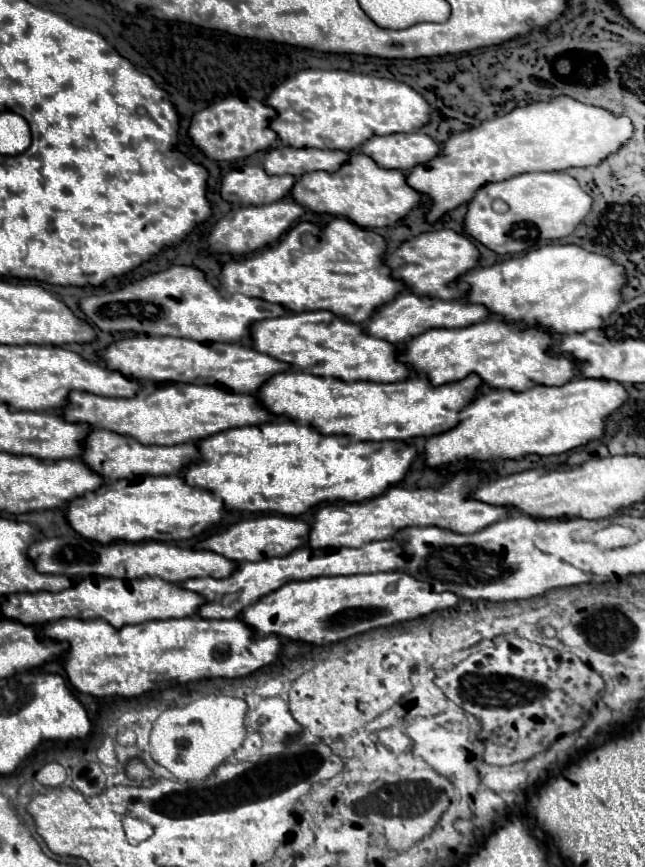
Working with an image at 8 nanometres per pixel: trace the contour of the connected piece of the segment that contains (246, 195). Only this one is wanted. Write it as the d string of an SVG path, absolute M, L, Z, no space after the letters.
M245 166L231 170L221 184L221 196L235 204L273 204L289 196L295 178L271 176L261 166Z

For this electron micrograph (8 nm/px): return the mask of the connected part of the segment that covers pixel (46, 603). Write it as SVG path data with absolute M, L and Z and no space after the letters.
M83 578L73 588L63 592L29 592L29 594L11 594L1 598L1 614L23 624L41 626L45 622L55 622L61 618L103 618L111 626L121 628L125 624L141 624L145 620L159 620L159 618L177 618L177 616L195 616L205 604L205 598L197 592L189 592L179 584L161 580L161 578L135 578L131 582L117 580L117 578Z

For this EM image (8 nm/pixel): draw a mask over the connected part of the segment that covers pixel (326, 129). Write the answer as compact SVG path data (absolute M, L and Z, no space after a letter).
M303 70L283 82L267 98L267 104L279 112L271 128L279 138L295 148L331 148L331 150L359 150L371 136L415 132L429 122L431 106L411 86L355 74L345 70Z

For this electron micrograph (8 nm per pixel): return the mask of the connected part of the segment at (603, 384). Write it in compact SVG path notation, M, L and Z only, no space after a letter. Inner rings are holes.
M573 378L563 386L533 386L525 392L489 390L477 396L465 410L461 422L425 442L425 462L429 466L449 466L461 458L495 460L523 458L527 454L563 454L605 434L605 422L629 398L627 388L615 380Z

